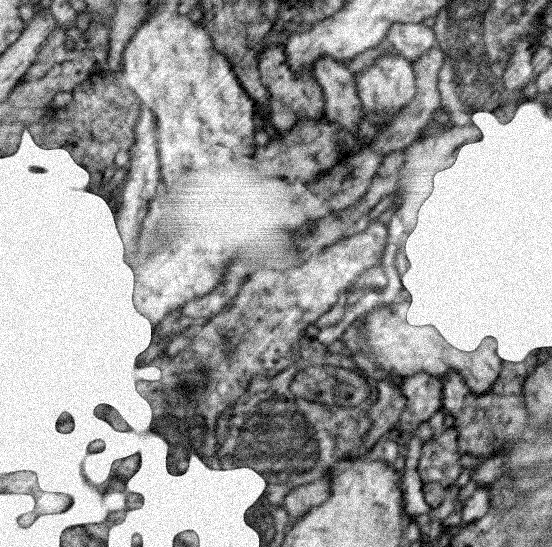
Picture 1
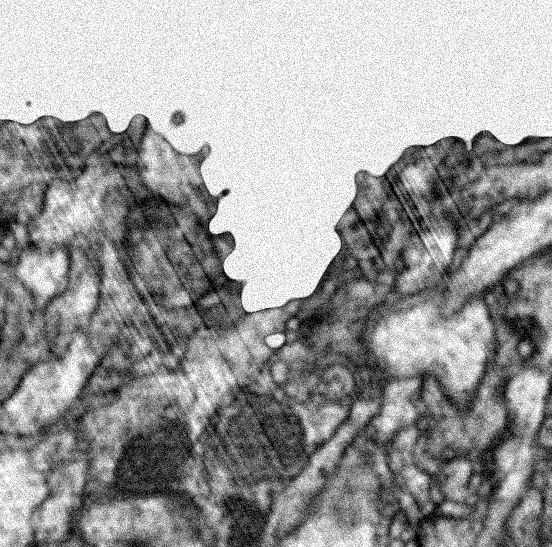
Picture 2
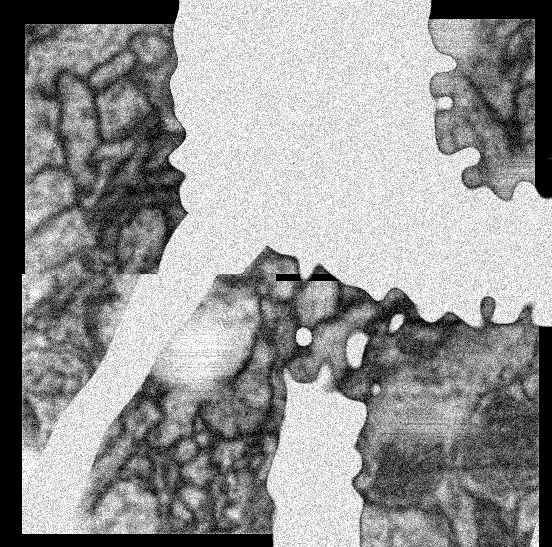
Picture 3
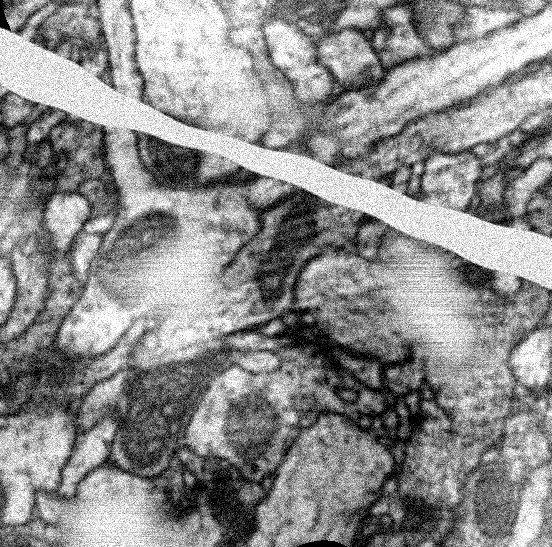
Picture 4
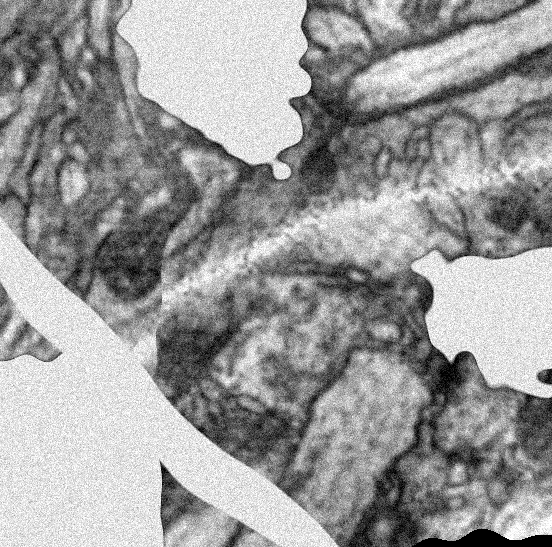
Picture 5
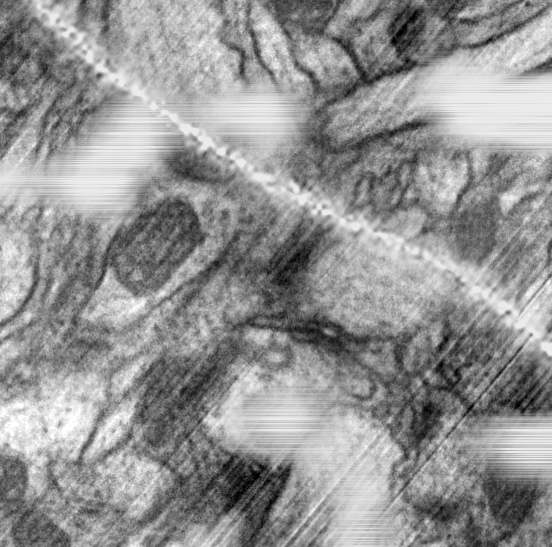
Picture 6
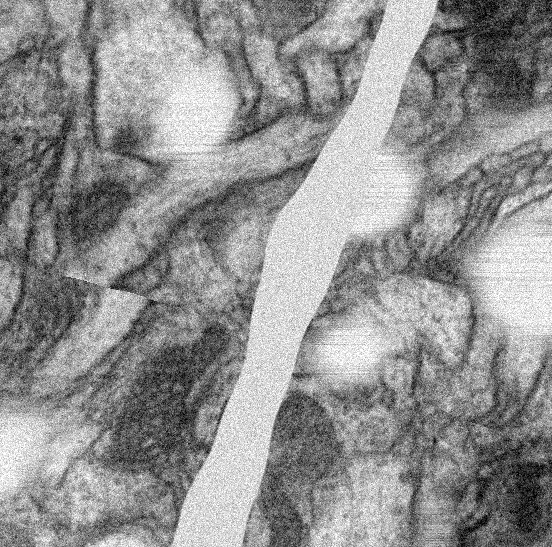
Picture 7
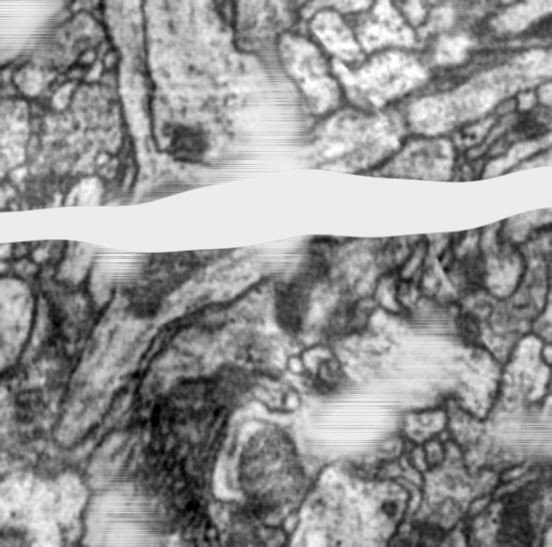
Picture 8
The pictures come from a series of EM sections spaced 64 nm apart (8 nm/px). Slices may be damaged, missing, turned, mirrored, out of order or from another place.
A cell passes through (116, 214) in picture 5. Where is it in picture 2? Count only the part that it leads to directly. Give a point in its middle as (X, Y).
(73, 311)

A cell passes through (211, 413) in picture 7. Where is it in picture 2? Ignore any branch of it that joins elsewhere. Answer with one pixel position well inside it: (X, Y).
(261, 443)

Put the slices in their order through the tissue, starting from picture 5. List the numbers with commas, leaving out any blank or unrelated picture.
5, 6, 4, 8, 7, 1, 3, 2

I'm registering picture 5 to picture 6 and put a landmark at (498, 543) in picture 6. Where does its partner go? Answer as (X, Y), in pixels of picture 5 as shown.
(530, 483)

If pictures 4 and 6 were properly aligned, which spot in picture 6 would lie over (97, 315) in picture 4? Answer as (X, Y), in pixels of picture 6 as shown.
(114, 304)

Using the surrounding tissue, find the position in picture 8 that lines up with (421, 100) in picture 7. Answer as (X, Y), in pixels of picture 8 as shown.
(402, 55)

